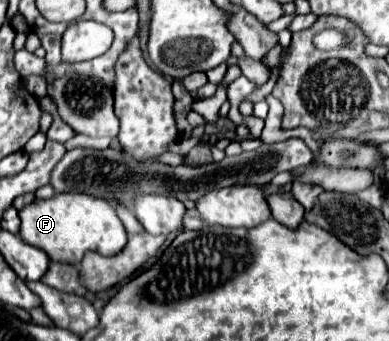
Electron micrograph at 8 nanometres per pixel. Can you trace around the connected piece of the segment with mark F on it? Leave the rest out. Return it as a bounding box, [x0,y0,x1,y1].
[19,192,127,264]

